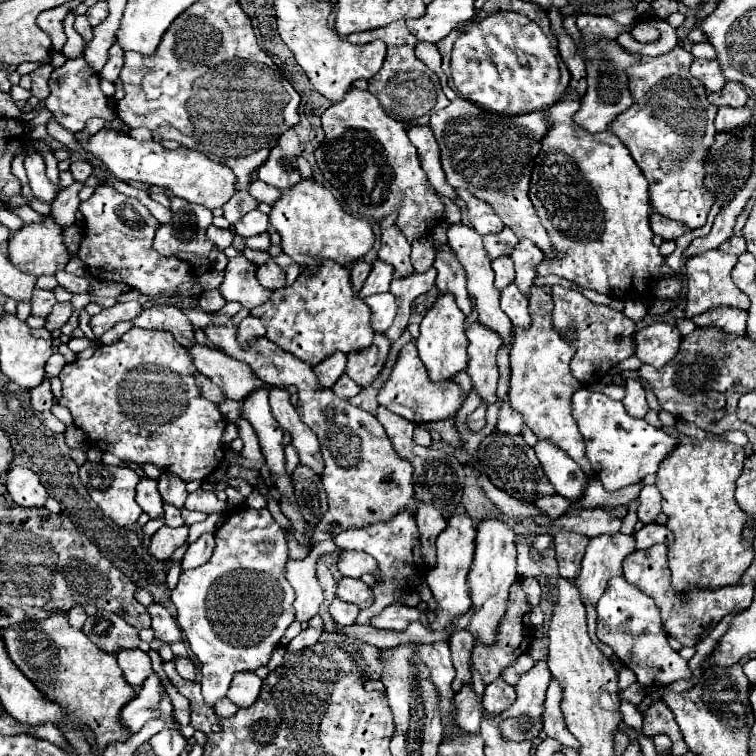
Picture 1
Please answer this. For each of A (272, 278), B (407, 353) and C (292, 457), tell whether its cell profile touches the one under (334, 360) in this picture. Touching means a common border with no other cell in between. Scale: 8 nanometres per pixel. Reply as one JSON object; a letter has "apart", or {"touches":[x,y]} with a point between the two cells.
{"A":"apart","B":"apart","C":"apart"}

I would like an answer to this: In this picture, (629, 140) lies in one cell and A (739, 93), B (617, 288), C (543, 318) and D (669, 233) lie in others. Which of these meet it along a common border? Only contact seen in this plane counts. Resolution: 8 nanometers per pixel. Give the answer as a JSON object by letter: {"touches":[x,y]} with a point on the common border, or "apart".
{"A":{"touches":[710,101]},"B":{"touches":[634,163]},"C":"apart","D":{"touches":[672,219]}}

